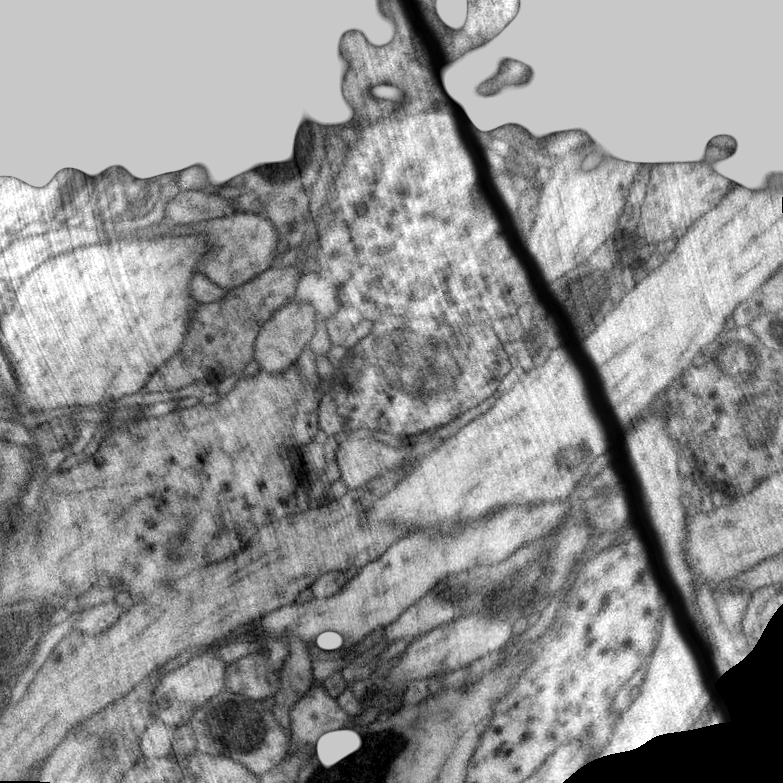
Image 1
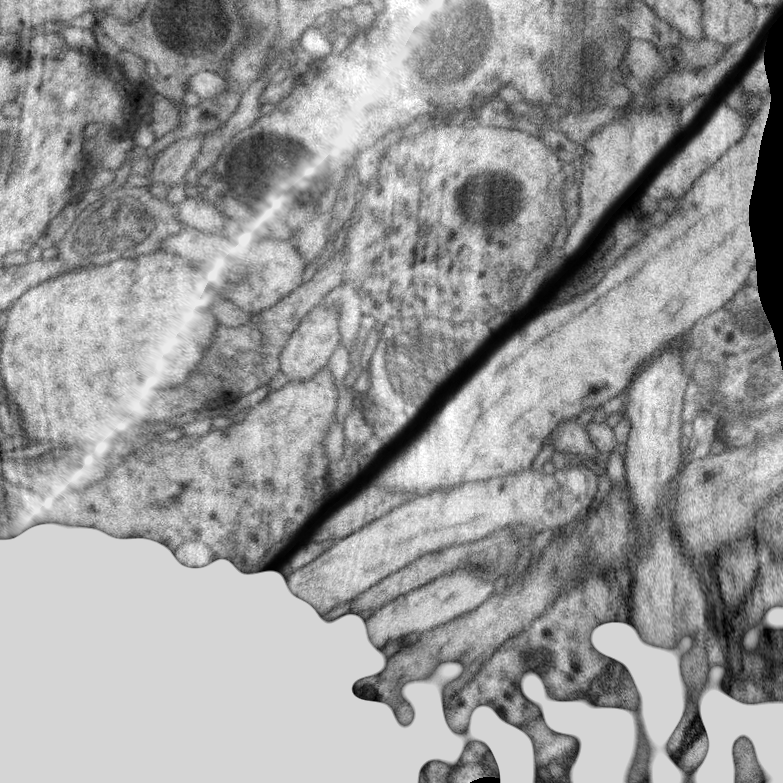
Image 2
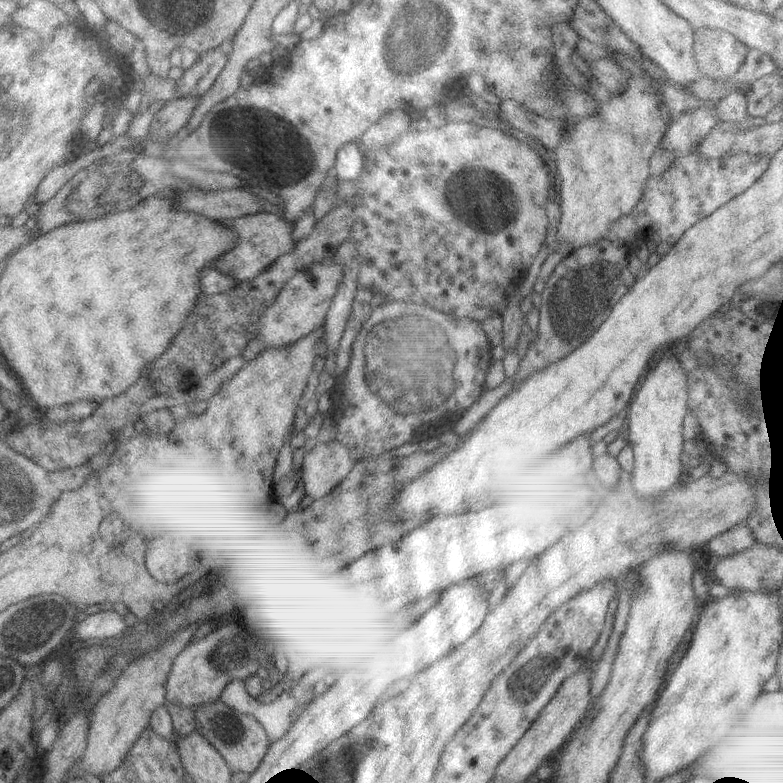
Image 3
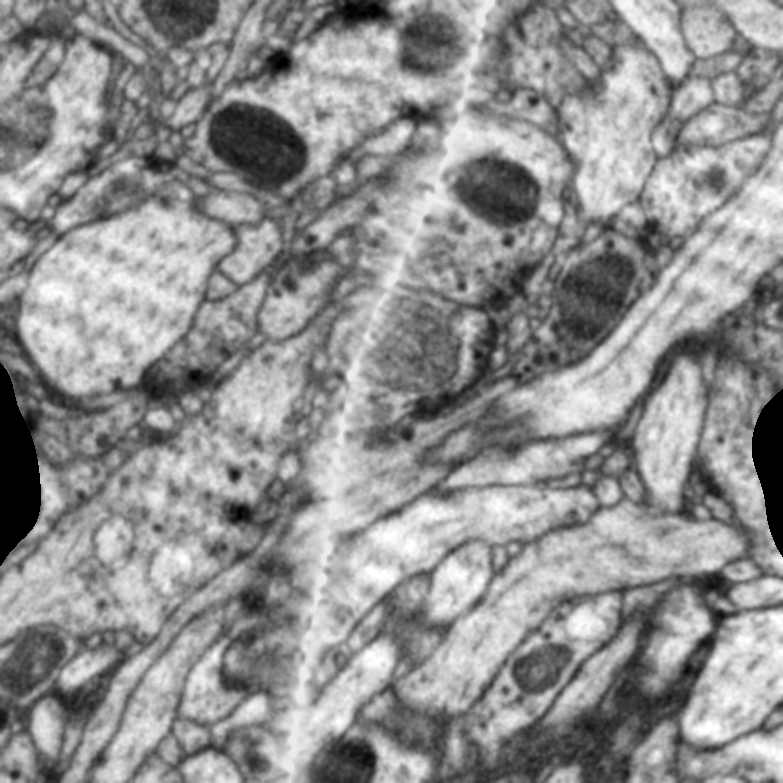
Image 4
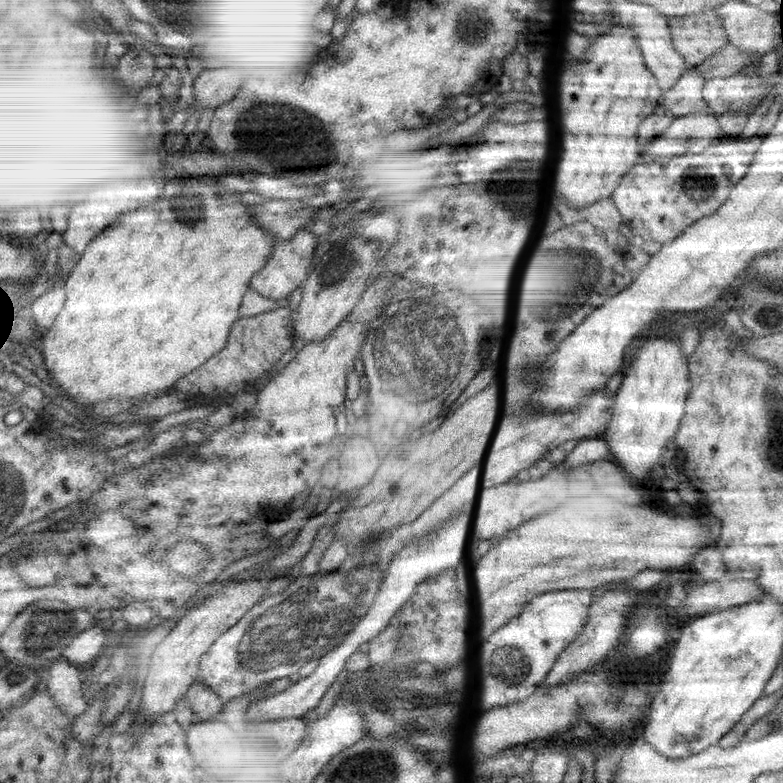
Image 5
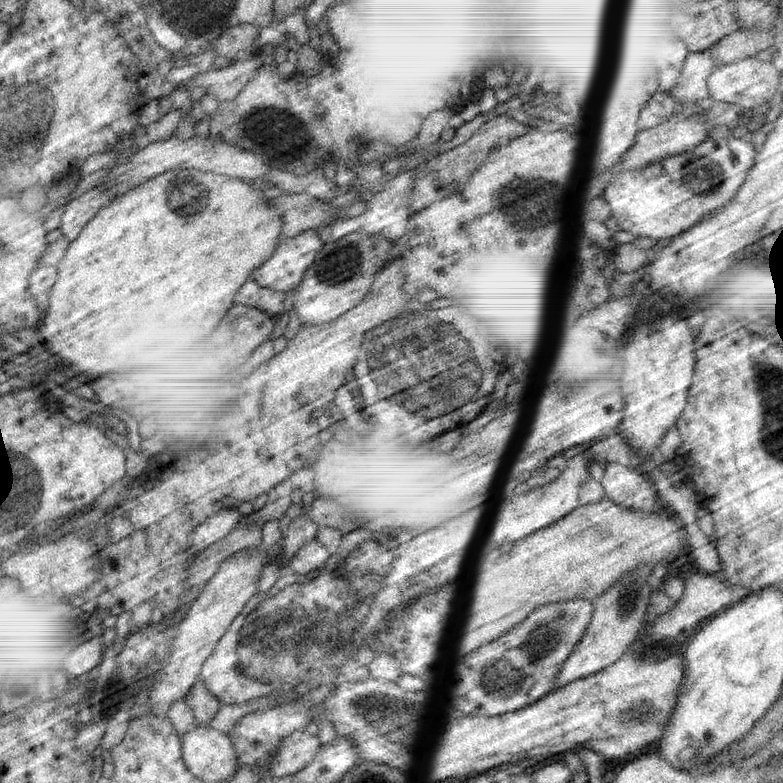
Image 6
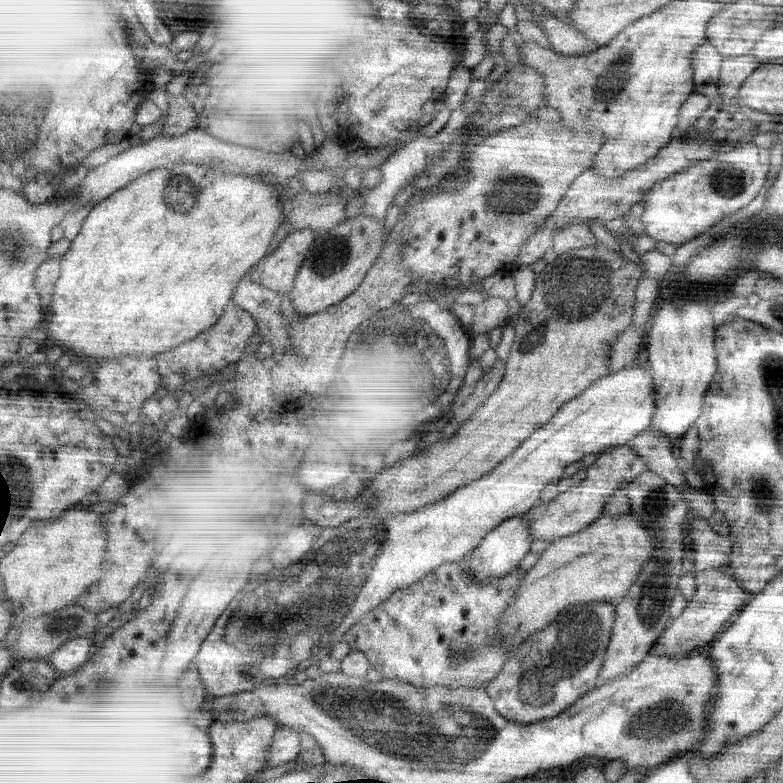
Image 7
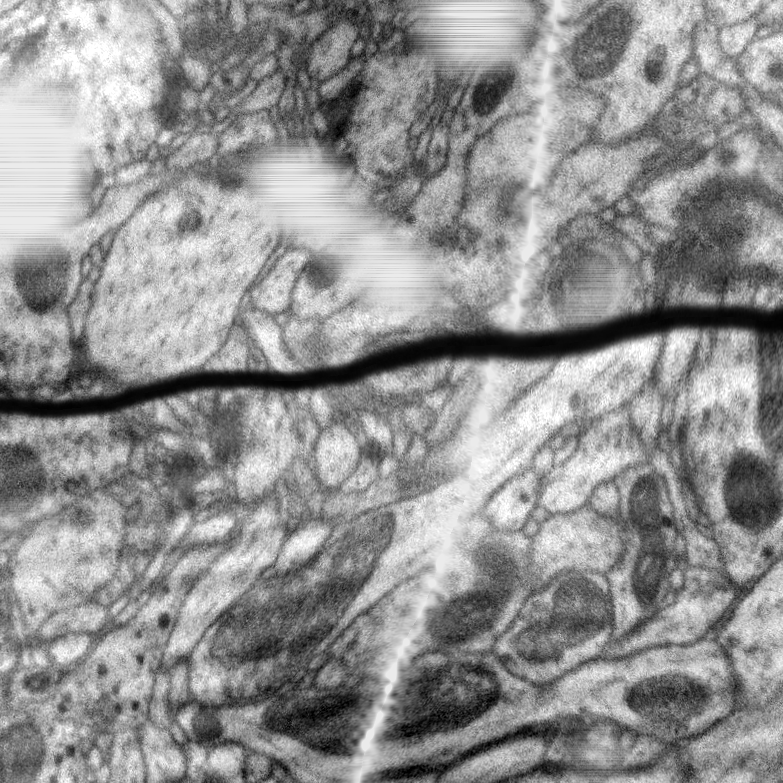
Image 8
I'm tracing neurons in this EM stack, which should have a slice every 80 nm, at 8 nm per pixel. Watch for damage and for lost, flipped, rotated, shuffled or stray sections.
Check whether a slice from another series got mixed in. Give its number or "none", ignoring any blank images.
none

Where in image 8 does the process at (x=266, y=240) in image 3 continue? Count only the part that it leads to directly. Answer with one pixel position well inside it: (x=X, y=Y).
(x=273, y=294)

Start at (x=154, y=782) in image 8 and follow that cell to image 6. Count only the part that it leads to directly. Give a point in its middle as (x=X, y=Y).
(x=209, y=756)

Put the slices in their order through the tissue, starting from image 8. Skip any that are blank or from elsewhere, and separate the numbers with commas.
8, 7, 6, 5, 4, 3, 2, 1

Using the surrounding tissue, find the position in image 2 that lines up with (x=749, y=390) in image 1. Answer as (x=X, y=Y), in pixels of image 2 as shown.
(x=759, y=350)

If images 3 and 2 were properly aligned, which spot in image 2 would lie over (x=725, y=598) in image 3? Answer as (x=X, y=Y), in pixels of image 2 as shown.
(x=739, y=667)

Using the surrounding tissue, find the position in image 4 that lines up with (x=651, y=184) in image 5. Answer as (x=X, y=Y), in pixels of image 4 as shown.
(x=671, y=181)

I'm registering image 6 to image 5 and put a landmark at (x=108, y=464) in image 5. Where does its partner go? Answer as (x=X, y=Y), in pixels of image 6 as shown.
(x=114, y=456)

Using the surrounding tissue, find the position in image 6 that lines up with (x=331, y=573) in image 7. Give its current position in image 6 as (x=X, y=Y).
(x=352, y=578)

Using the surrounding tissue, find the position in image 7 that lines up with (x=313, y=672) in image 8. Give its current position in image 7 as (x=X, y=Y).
(x=338, y=661)

